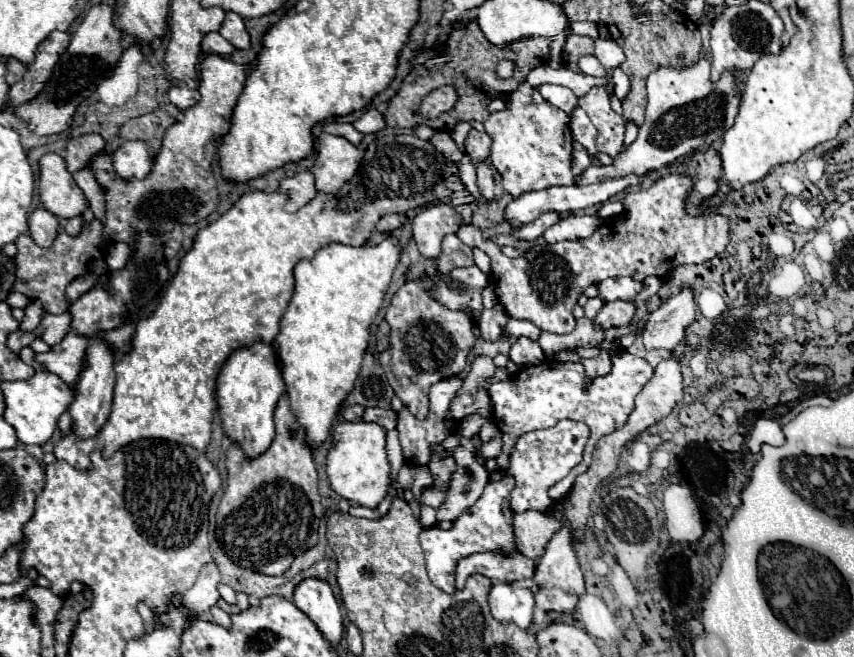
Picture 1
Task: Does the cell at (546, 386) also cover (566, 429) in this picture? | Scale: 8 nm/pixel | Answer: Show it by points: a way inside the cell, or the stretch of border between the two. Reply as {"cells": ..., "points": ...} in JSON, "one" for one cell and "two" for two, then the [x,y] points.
{"cells":"two","points":[[525,434],[556,426],[562,419],[571,419],[585,423],[590,430],[589,439],[584,447],[581,463],[573,468]]}

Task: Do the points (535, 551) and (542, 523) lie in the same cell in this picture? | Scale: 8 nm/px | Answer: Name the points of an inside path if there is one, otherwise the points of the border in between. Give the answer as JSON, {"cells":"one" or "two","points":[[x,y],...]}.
{"cells":"one","points":[[541,538]]}

